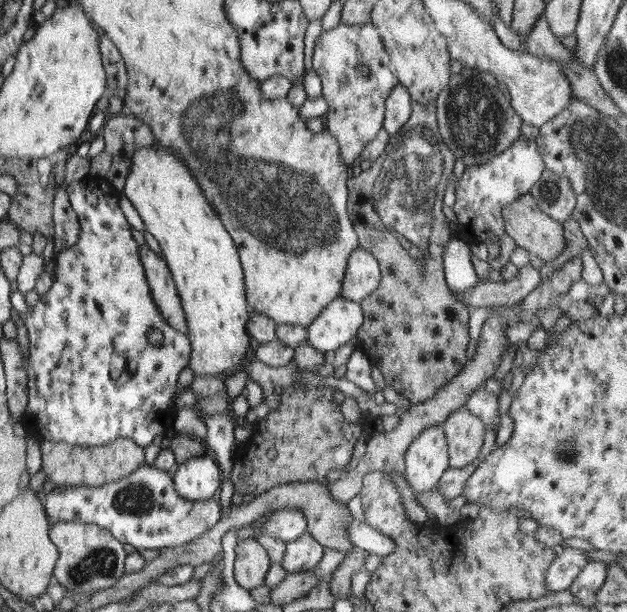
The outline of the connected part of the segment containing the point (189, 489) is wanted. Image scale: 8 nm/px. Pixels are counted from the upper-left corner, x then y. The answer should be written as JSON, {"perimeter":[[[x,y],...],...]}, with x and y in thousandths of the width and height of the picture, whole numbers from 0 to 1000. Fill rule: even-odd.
{"perimeter":[[[335,742],[301,750],[274,768],[284,809],[303,819],[330,819],[351,799],[351,763]]]}

